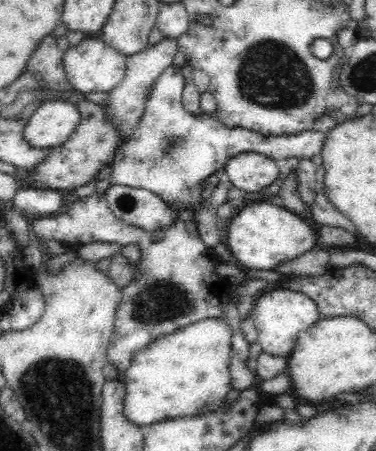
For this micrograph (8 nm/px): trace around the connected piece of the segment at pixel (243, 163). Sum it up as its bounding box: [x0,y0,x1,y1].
[224,153,280,193]

